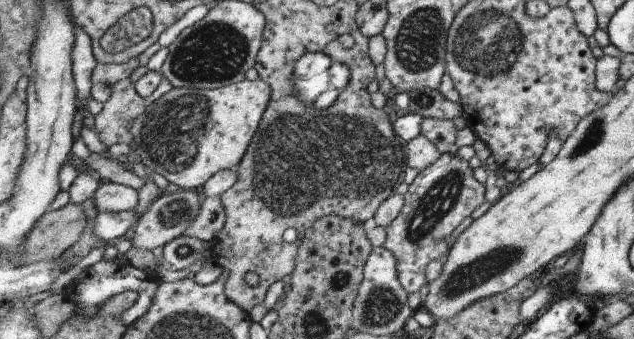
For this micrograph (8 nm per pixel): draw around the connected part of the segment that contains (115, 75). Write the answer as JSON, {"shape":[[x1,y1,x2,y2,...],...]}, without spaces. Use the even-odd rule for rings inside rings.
{"shape":[[157,43,155,47,149,48,143,52,139,57,128,61,127,63,101,63,96,67,92,75,92,83,105,83,105,85,112,87,114,84,123,83,129,80,133,75,133,71,141,65,147,65,151,61,151,57,159,51,161,46]]}

